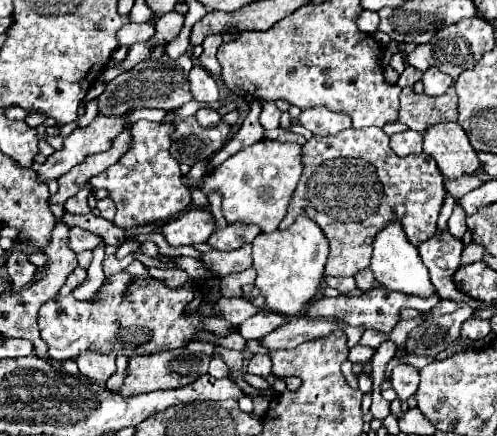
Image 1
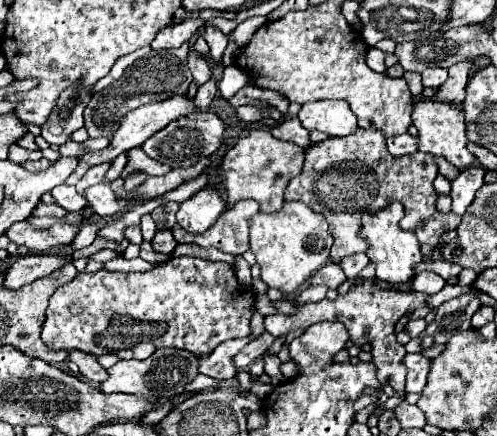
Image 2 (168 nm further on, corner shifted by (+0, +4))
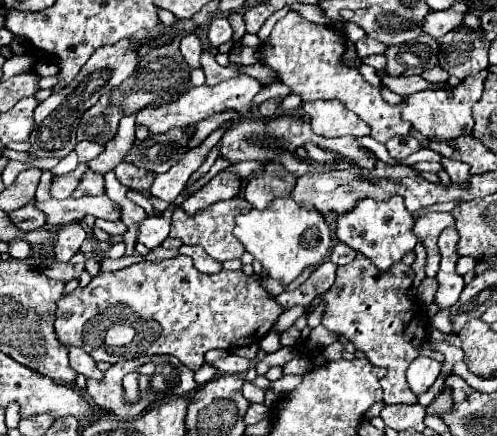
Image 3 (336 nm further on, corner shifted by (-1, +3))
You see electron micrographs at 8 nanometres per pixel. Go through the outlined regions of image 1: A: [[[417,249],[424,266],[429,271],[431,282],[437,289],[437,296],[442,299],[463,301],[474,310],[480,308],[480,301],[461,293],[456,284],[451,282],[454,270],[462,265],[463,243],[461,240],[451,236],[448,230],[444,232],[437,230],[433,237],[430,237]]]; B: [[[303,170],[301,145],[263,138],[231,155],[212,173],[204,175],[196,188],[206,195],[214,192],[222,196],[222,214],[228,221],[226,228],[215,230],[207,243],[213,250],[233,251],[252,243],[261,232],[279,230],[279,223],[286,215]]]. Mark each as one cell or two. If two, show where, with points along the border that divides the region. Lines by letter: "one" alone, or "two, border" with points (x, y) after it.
A: one
B: two, border (228, 224), (232, 222), (252, 223), (261, 231)

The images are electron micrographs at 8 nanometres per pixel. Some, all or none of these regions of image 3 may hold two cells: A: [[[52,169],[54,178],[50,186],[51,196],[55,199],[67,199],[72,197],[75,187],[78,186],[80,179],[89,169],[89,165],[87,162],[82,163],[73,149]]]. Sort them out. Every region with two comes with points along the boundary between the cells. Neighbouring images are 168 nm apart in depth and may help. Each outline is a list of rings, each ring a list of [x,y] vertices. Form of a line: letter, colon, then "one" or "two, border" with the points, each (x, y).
A: two, border (81, 162), (74, 169), (54, 177)

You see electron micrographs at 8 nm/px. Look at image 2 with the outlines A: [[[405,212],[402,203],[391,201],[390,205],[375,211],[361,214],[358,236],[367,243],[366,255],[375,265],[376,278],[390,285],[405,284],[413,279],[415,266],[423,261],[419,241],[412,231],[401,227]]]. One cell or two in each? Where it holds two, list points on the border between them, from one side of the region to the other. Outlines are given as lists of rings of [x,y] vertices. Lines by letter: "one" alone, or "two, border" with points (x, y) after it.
A: one

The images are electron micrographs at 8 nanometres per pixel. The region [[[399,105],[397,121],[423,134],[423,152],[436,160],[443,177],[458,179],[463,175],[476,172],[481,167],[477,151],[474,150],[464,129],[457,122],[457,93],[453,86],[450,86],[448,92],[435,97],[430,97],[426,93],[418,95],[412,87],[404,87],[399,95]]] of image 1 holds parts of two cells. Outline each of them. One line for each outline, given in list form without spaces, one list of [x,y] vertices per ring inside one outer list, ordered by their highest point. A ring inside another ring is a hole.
[[[453,86],[448,92],[435,97],[426,93],[415,93],[412,87],[404,87],[399,95],[397,121],[409,129],[424,134],[432,125],[457,122],[457,93]]]
[[[444,122],[426,130],[423,152],[436,160],[440,173],[448,179],[458,179],[481,167],[477,151],[458,122]]]

